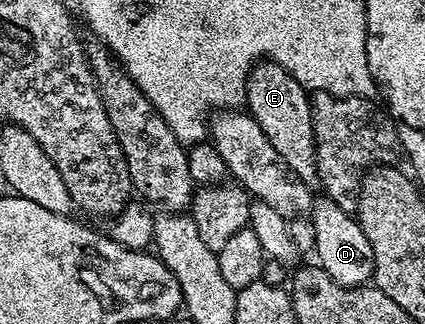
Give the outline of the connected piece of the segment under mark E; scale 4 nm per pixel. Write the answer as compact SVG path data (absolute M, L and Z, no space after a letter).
M259 60L249 70L249 79L245 81L245 103L250 116L259 122L259 130L267 134L267 142L275 146L279 158L310 186L318 183L317 143L311 126L310 93L283 66L274 60Z

